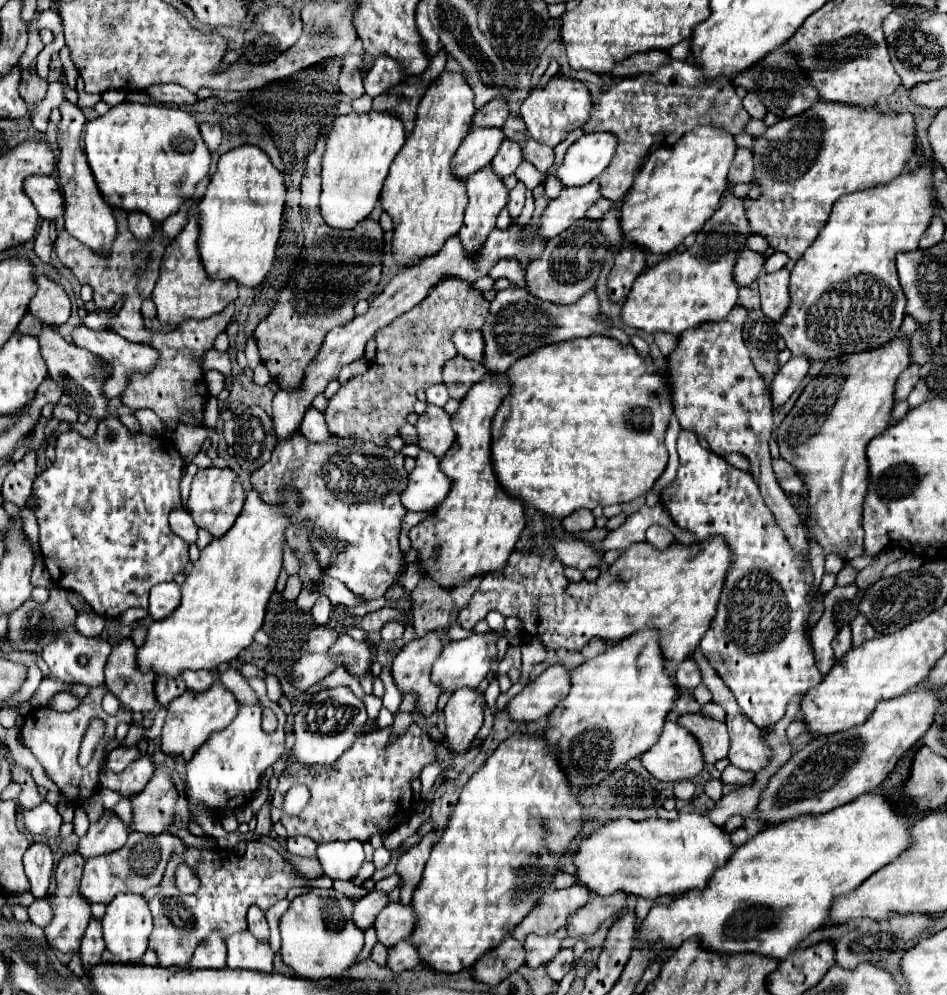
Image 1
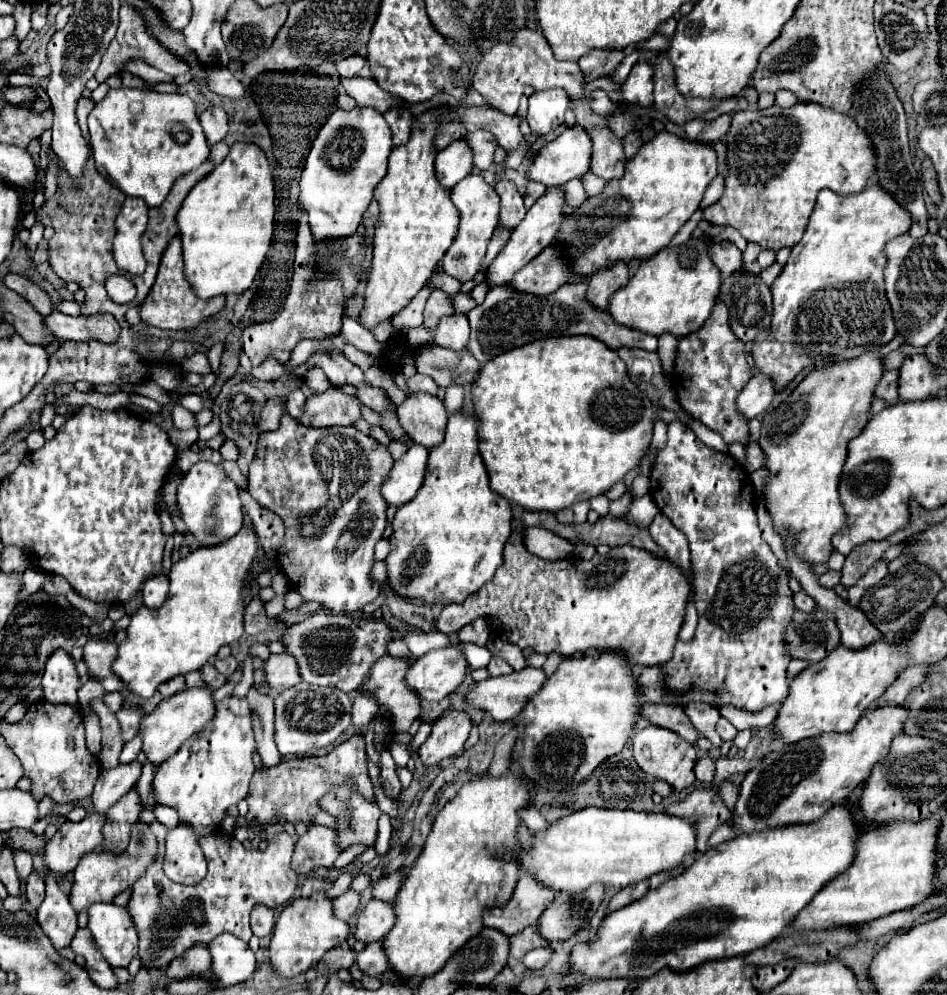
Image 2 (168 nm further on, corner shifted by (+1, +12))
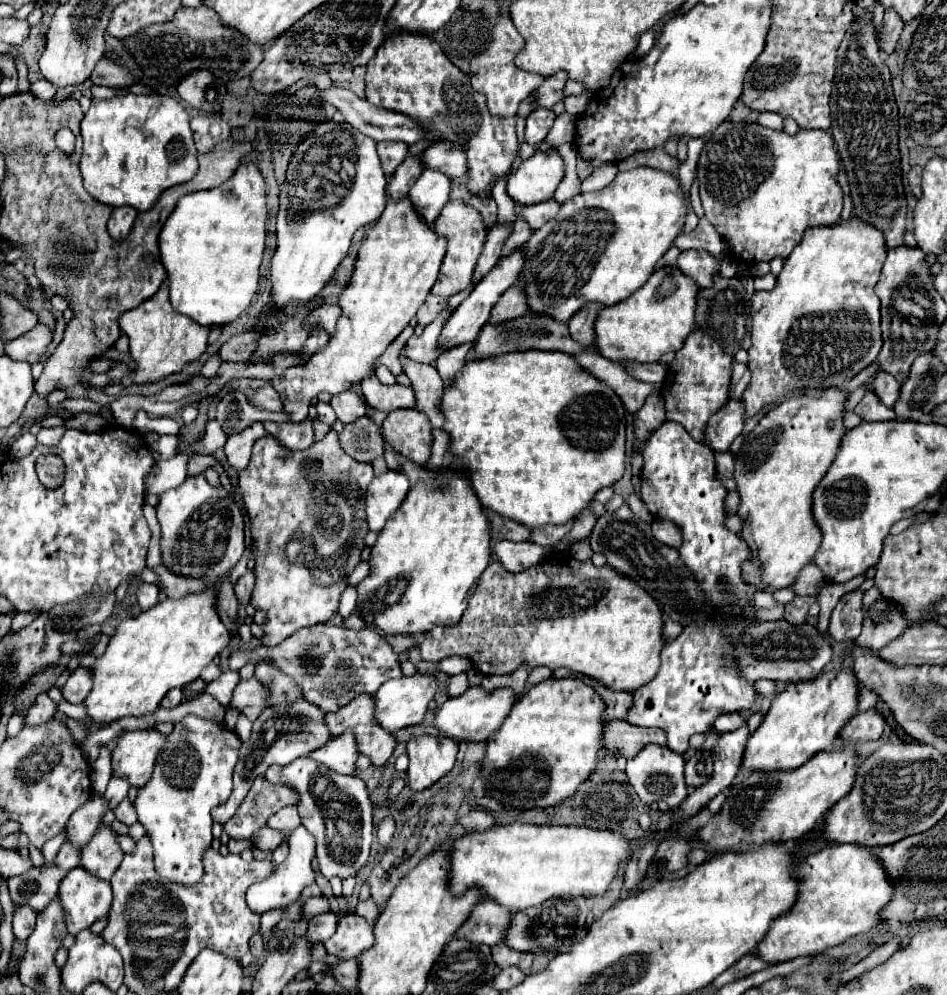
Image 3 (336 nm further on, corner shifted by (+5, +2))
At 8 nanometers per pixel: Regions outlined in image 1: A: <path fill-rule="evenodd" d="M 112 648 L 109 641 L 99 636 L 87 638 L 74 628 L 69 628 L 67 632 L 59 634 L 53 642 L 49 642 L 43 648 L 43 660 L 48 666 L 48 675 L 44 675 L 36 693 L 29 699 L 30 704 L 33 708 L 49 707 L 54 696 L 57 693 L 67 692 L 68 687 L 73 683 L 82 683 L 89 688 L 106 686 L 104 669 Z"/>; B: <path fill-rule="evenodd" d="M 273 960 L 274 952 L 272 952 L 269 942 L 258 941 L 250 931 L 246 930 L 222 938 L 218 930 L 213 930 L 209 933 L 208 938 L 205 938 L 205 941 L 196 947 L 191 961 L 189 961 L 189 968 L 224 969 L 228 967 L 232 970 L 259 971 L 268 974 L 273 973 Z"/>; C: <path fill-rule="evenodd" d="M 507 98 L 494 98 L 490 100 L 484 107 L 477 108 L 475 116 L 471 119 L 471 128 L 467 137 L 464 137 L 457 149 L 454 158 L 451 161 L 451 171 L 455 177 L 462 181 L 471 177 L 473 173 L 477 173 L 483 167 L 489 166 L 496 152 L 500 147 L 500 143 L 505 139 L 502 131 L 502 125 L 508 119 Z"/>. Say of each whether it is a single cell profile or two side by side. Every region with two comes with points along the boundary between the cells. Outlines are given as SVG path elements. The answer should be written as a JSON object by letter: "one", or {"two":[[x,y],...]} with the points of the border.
{"A":"one","B":{"two":[[225,938],[226,952],[226,966]]},"C":{"two":[[501,128],[479,127],[469,132]]}}

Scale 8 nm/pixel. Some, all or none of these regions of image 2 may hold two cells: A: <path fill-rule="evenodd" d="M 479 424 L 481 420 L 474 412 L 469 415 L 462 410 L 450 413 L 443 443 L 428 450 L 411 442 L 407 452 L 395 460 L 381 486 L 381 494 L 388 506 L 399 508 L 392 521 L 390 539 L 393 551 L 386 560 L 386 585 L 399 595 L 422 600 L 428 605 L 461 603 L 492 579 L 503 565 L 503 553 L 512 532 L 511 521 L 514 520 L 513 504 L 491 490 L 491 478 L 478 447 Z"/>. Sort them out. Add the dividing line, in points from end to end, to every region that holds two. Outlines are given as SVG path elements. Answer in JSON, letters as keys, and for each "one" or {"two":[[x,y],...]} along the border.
{"A":{"two":[[429,450],[425,480],[422,483],[422,487],[409,500],[398,507]]}}

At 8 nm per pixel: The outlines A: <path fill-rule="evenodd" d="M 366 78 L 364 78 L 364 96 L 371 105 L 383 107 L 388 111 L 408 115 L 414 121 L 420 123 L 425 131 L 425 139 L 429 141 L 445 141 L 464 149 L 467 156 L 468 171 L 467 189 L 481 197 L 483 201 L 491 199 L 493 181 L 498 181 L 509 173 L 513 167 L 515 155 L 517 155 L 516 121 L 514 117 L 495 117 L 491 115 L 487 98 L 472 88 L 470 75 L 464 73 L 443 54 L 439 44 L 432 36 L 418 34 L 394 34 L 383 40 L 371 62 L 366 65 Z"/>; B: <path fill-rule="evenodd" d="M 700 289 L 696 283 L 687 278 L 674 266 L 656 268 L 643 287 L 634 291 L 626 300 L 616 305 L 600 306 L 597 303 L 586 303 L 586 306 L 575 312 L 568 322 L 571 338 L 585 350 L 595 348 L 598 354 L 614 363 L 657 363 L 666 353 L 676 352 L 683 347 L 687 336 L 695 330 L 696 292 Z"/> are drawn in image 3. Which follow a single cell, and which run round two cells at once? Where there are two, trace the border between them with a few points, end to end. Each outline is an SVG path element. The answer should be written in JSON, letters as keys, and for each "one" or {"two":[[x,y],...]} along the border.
{"A":"one","B":{"two":[[602,306],[594,318],[594,346]]}}

